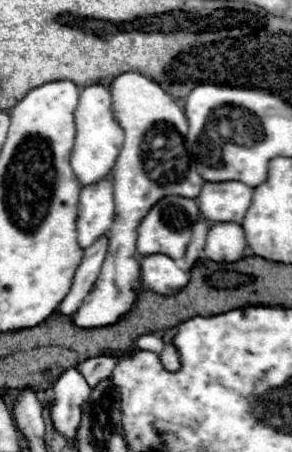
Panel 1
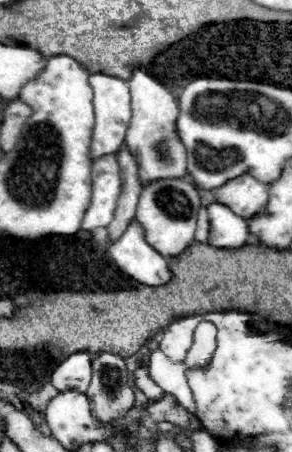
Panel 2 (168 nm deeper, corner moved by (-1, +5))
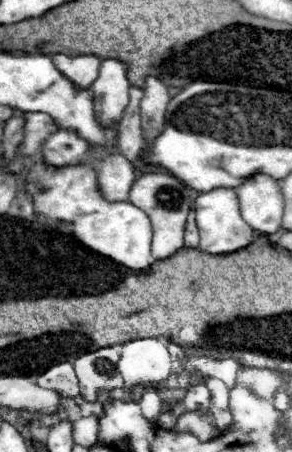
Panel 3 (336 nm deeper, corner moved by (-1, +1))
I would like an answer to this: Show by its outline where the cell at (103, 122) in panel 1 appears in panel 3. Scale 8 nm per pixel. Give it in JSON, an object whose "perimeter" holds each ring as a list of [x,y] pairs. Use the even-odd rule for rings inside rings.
{"perimeter":[[[107,58],[101,62],[97,80],[93,82],[95,110],[101,124],[119,124],[127,104],[129,104],[129,66],[117,58]]]}

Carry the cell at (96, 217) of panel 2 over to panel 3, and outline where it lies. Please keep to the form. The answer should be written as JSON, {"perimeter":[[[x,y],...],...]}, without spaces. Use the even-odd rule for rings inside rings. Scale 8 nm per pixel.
{"perimeter":[[[113,152],[109,154],[99,168],[99,188],[101,194],[107,200],[127,200],[129,198],[129,190],[133,186],[133,182],[137,180],[137,172],[133,162],[129,162],[123,154]]]}

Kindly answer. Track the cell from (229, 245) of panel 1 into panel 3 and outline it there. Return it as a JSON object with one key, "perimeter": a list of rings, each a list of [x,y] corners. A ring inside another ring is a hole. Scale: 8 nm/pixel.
{"perimeter":[[[215,188],[195,198],[195,222],[199,228],[199,248],[209,254],[229,254],[255,240],[253,228],[239,214],[239,200],[233,188]]]}

